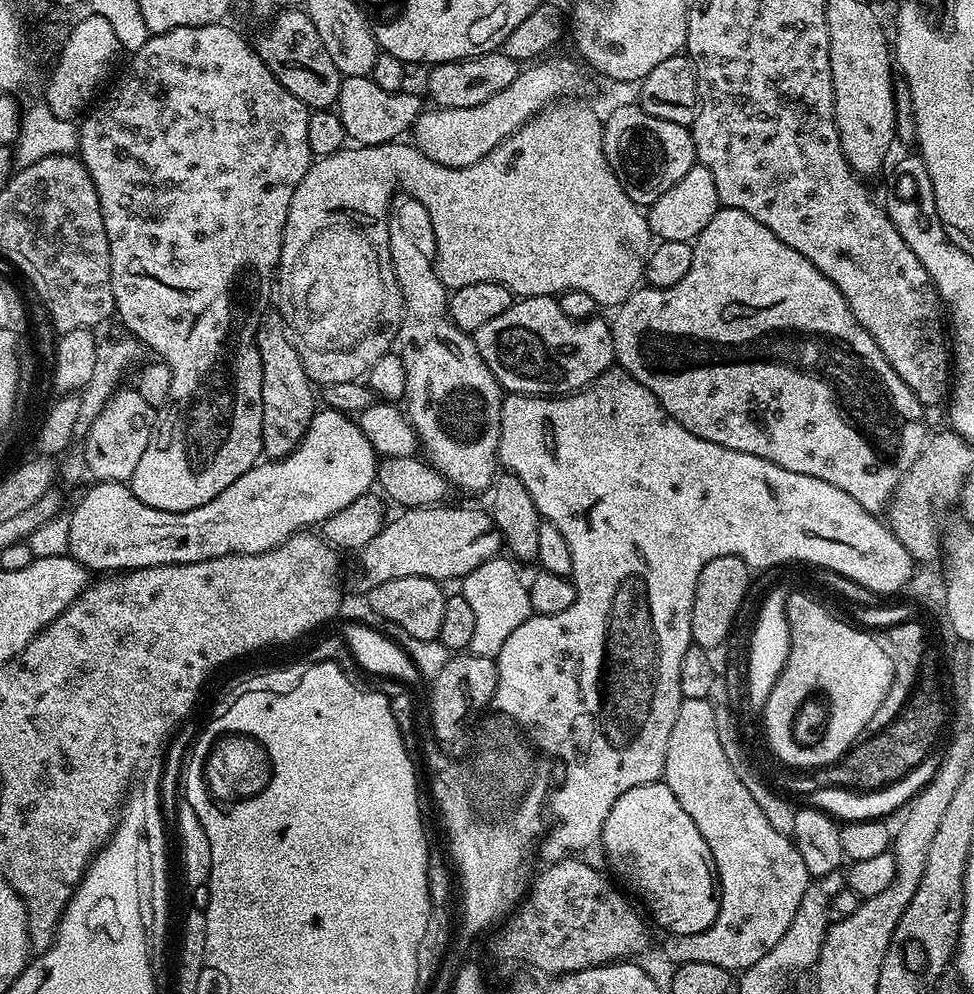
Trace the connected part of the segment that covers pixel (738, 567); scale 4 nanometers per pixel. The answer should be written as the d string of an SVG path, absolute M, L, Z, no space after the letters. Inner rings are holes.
M719 556L706 566L702 566L702 574L698 574L698 586L694 590L694 606L690 614L690 630L692 643L700 648L715 650L723 645L731 633L732 623L740 607L746 604L748 596L748 563L737 556Z

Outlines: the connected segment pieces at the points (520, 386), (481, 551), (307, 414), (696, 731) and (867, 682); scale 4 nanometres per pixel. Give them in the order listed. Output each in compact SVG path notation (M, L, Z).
M525 296L512 303L506 314L498 314L498 318L486 322L486 326L478 326L474 339L478 354L482 354L482 362L486 362L505 393L560 398L565 394L583 392L616 364L612 324L600 319L571 320L566 318L566 314L562 314L559 299L550 296Z
M433 506L430 508L405 508L399 514L387 521L384 529L366 547L359 549L360 584L367 590L382 582L390 582L394 578L430 578L433 582L456 580L470 575L482 562L493 560L501 555L502 539L500 531L492 523L491 515L480 508L448 508L449 506Z
M269 310L265 312L258 326L256 335L256 345L258 354L262 358L262 440L264 446L264 456L268 460L280 460L284 456L289 456L302 442L302 438L308 433L308 427L313 416L318 411L318 396L314 391L314 385L308 379L304 369L304 359L298 354L296 345L281 318L279 311Z
M681 699L678 718L674 718L674 730L670 730L670 742L666 746L662 780L670 786L674 798L678 799L682 810L690 815L694 826L698 826L699 833L710 846L720 889L720 910L715 922L698 934L669 935L664 944L664 956L672 966L686 962L711 962L713 966L722 966L730 973L739 974L778 946L782 934L786 934L786 926L790 926L790 922L794 922L794 914L798 914L798 902L802 902L802 894L806 894L810 877L806 862L802 862L802 854L798 854L791 836L778 834L778 830L766 822L762 806L750 798L750 790L746 790L738 774L734 774L734 766L730 766L726 758L725 741L720 740L719 723L716 704L711 699Z
M789 591L786 618L790 628L789 657L770 692L762 720L768 731L768 744L778 759L796 768L804 768L800 770L815 770L834 763L865 735L870 718L878 711L878 706L882 706L886 690L890 690L894 666L871 631L847 619L839 620L830 609L823 608L814 597L804 592Z

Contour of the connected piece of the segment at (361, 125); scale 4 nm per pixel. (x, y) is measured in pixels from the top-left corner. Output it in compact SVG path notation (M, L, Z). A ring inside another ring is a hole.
M369 76L343 77L334 110L342 122L345 135L353 143L363 147L393 143L411 129L424 110L421 100L410 92L386 91Z

